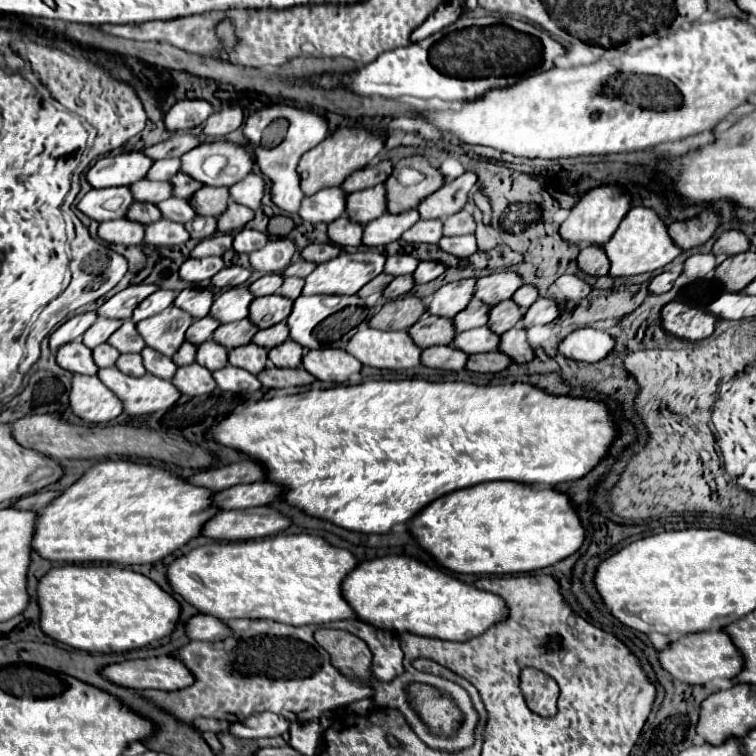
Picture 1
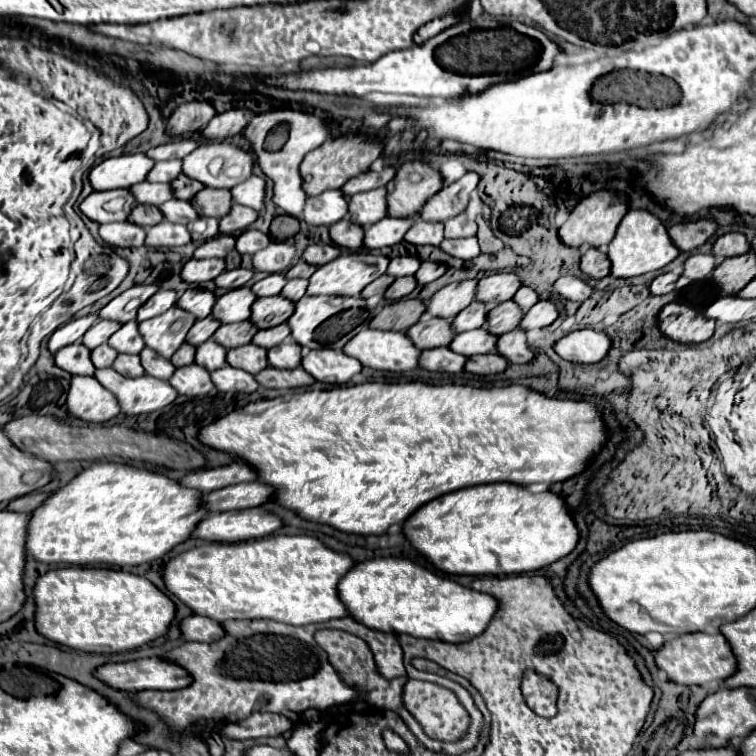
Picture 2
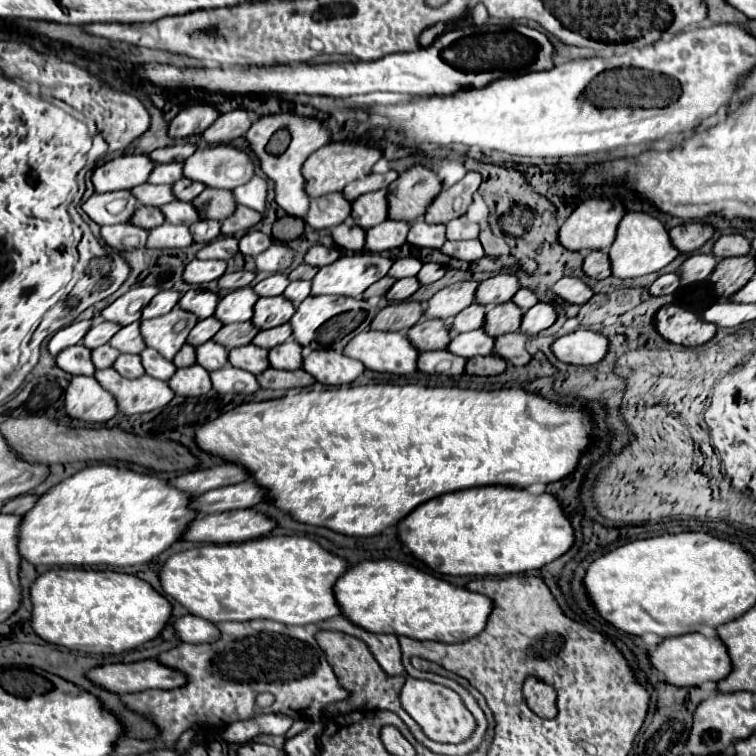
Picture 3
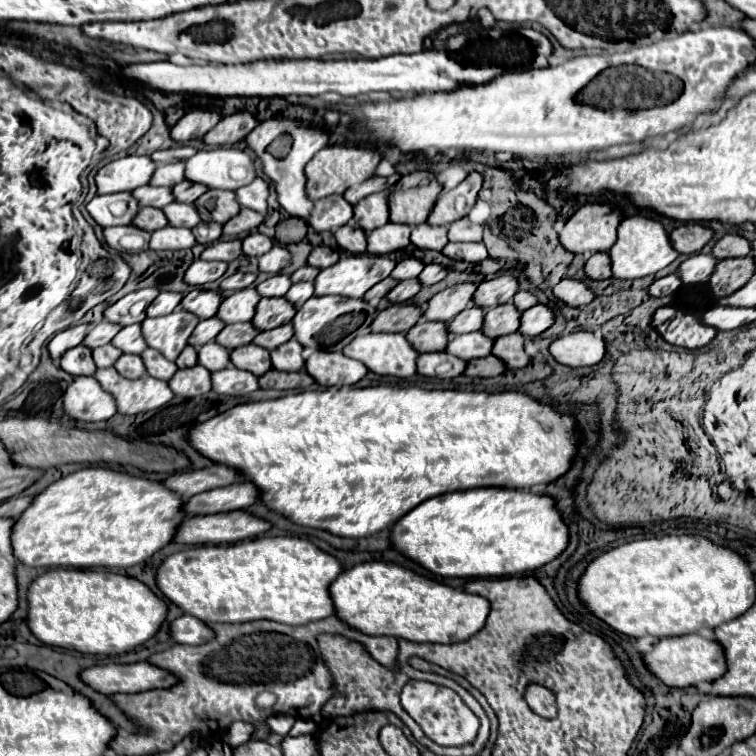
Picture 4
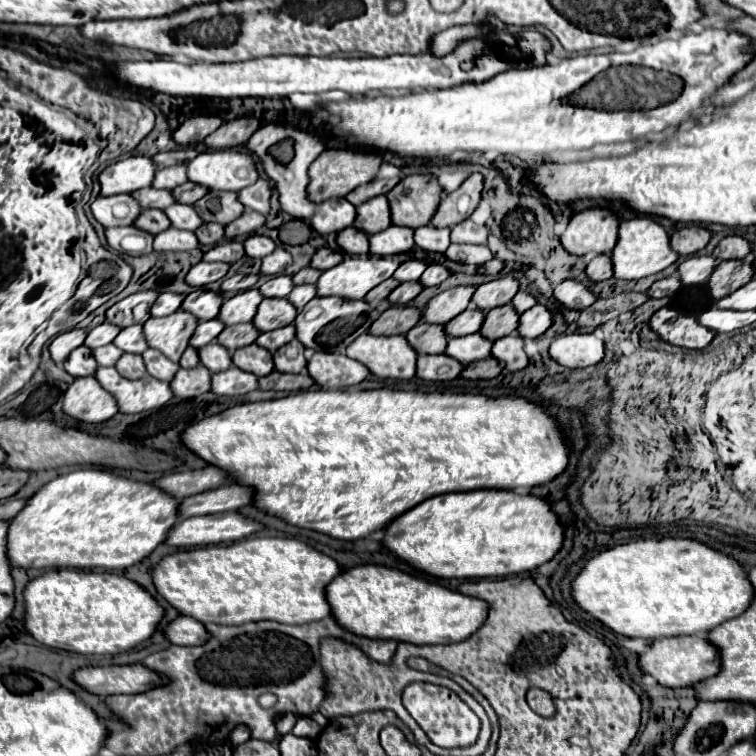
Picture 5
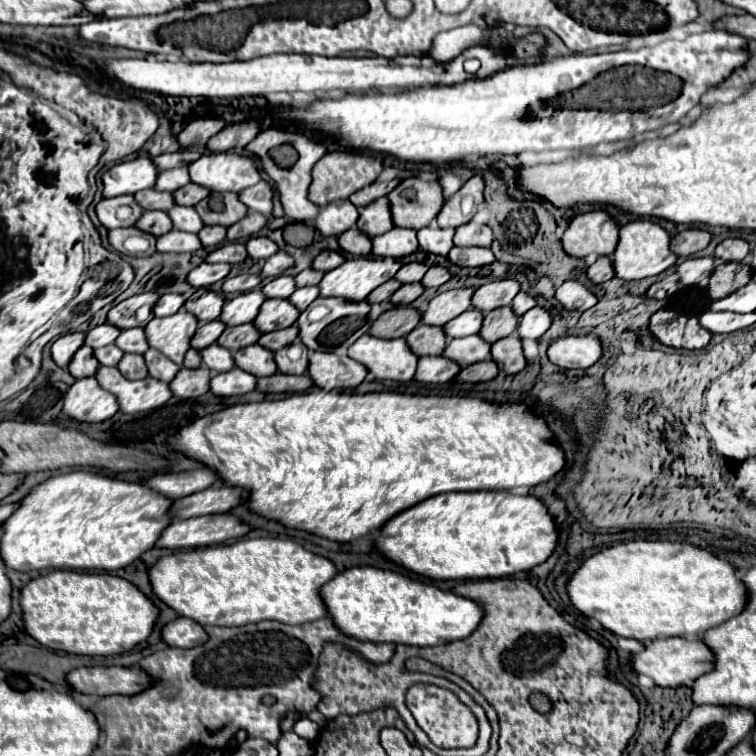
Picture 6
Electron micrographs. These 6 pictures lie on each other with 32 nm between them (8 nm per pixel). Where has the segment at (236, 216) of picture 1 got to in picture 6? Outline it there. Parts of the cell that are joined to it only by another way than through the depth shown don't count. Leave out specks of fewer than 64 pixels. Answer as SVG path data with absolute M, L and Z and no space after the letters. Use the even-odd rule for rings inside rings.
M248 210L248 216L244 216L242 220L238 220L236 224L228 226L228 242L236 242L236 240L248 240L250 236L258 234L264 226L266 226L268 218L262 216L260 212L252 212Z

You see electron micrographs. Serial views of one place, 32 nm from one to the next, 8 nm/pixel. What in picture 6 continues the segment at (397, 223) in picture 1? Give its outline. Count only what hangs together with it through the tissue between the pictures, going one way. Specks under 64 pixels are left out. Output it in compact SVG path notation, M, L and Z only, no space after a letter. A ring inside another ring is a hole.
M394 226L392 230L372 238L372 254L374 256L400 258L400 256L408 256L408 254L412 254L416 250L418 250L416 232L408 230L408 228Z

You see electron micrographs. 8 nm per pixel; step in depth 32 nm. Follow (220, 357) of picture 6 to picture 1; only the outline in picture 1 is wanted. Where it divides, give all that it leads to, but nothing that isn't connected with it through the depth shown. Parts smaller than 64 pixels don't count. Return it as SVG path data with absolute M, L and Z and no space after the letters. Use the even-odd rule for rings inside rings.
M206 340L198 346L196 362L202 366L228 366L228 348L214 340Z

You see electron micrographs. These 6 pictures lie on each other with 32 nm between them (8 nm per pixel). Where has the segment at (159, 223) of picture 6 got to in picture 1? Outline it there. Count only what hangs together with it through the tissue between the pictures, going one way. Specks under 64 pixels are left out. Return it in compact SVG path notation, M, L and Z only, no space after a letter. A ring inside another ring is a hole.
M134 202L134 204L130 204L126 216L140 224L148 224L148 222L154 222L160 218L160 210L150 202Z

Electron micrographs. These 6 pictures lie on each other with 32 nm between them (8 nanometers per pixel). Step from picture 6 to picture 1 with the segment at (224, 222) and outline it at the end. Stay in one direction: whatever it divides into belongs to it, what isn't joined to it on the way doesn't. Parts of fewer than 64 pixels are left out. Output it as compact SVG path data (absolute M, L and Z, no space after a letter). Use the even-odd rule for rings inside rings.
M202 186L200 192L194 192L190 196L190 204L200 216L220 216L224 212L224 206L228 206L228 188L224 186Z

